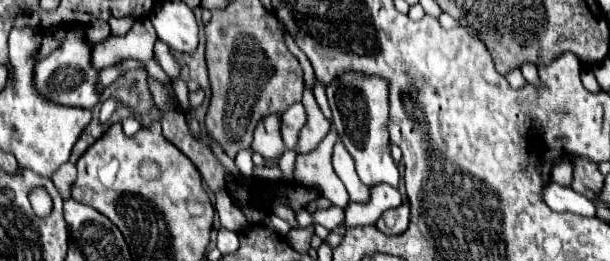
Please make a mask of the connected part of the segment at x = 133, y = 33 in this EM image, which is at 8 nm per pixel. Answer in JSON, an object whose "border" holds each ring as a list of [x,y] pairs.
{"border":[[[141,18],[125,36],[109,36],[93,48],[93,66],[95,68],[109,68],[119,64],[121,60],[135,58],[147,64],[147,72],[169,84],[169,76],[163,68],[153,60],[153,44],[157,42],[157,34],[153,32],[153,24],[149,18]]]}

